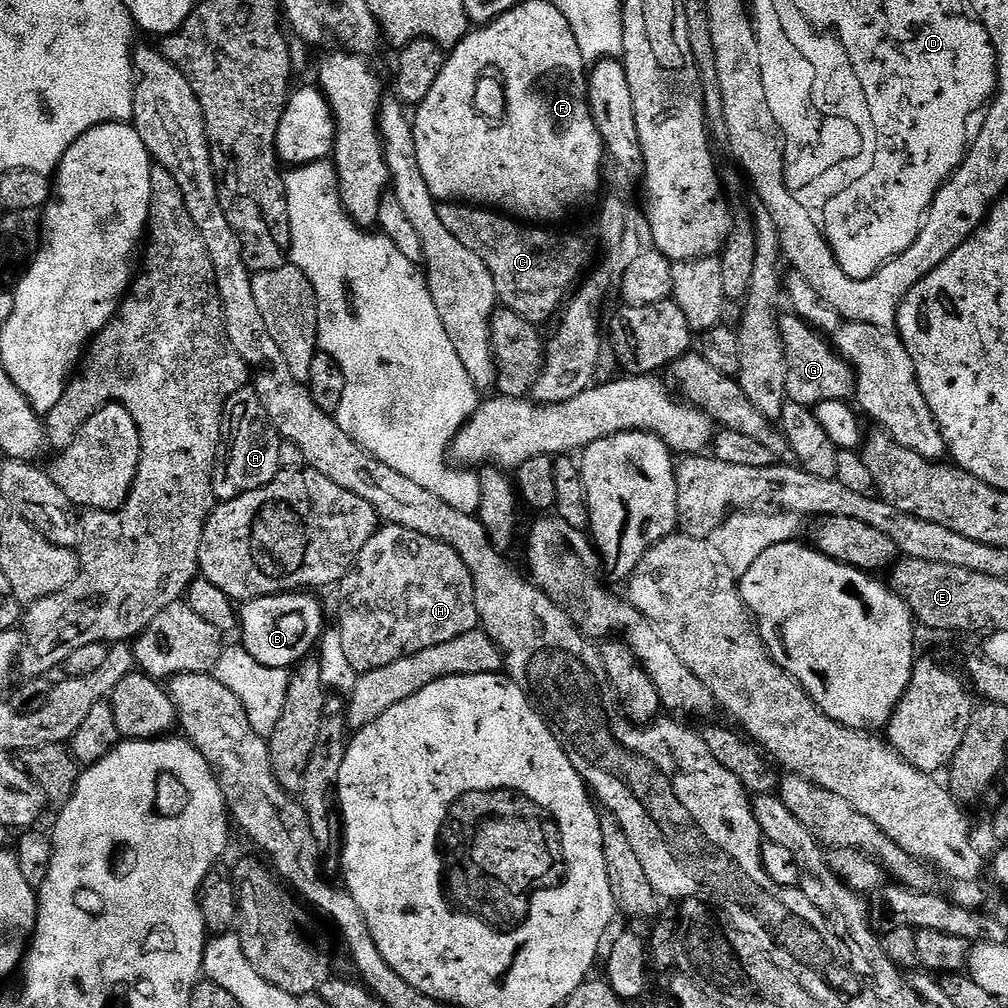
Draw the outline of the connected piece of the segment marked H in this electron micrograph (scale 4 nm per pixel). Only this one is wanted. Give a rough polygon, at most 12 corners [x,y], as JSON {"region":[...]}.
{"region":[[384,524],[340,581],[356,674],[477,631],[450,546]]}

